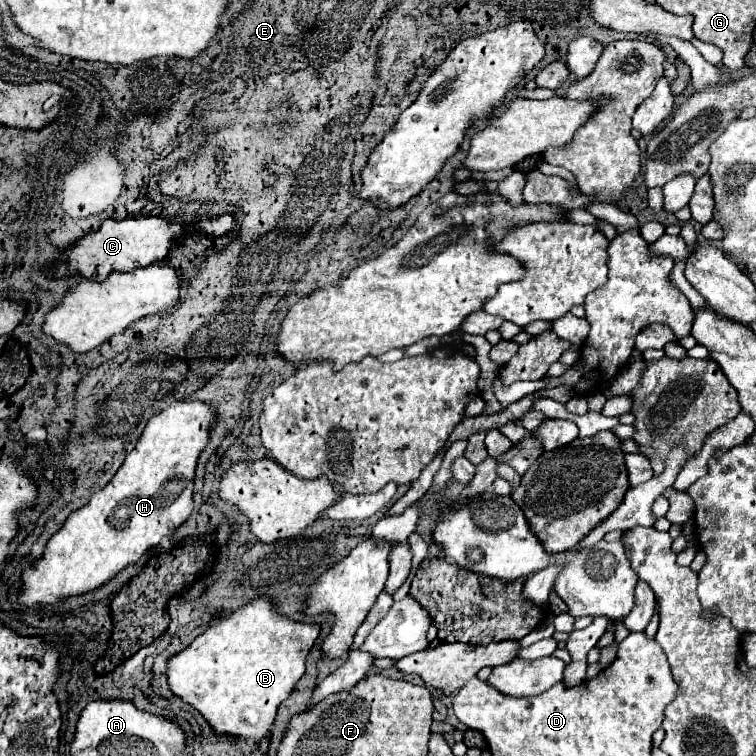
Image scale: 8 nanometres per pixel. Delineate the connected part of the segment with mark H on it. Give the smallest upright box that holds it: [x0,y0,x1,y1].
[19,402,215,608]

